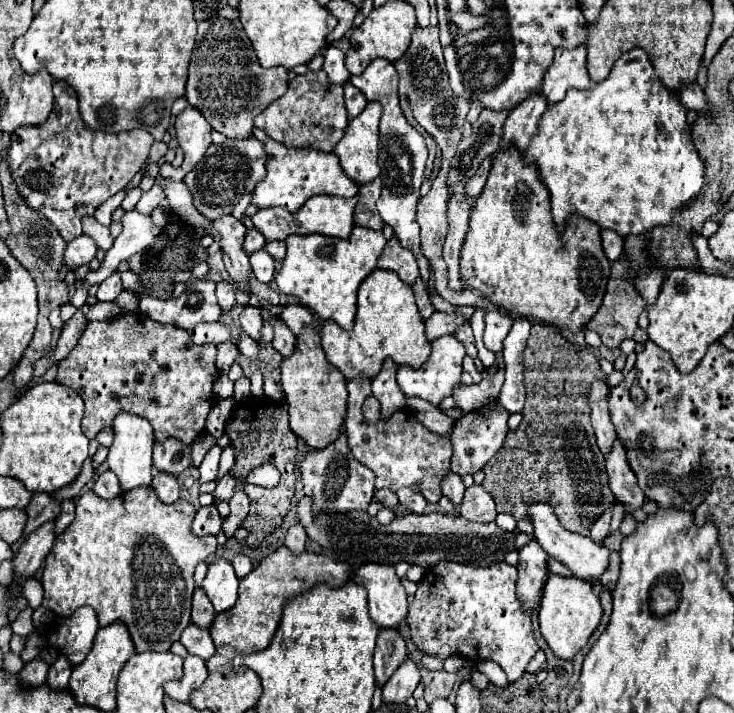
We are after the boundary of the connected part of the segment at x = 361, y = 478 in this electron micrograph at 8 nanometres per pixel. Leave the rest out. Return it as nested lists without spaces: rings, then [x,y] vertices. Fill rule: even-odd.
[[[344,432],[328,448],[308,450],[306,458],[300,462],[300,476],[306,496],[314,500],[314,514],[366,510],[374,496],[374,474],[350,454]]]

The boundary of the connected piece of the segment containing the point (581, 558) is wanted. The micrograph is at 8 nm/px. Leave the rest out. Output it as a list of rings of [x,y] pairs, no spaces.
[[[534,502],[530,508],[528,508],[528,516],[530,516],[530,522],[534,526],[534,536],[536,540],[540,542],[540,546],[552,556],[552,558],[558,558],[560,562],[564,562],[572,574],[576,578],[582,578],[582,580],[590,580],[590,578],[598,578],[606,568],[608,568],[608,558],[610,558],[610,550],[602,544],[596,544],[592,542],[588,536],[580,536],[580,534],[574,534],[574,532],[568,532],[564,530],[558,520],[556,520],[556,514],[554,510],[548,506],[548,504],[540,504],[540,502]]]

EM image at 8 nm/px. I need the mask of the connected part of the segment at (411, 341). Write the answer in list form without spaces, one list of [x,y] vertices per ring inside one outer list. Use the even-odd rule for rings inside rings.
[[[374,270],[358,290],[360,316],[354,320],[352,330],[344,330],[334,322],[326,322],[322,326],[322,348],[330,364],[334,364],[348,380],[364,374],[366,378],[374,378],[384,358],[392,358],[398,366],[420,368],[430,356],[430,342],[424,334],[424,322],[418,314],[412,286],[404,284],[398,274],[386,270]]]

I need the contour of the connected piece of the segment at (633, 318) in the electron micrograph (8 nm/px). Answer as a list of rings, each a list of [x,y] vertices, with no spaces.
[[[614,262],[604,302],[602,302],[600,310],[596,312],[596,316],[592,318],[592,322],[586,328],[598,332],[604,346],[618,348],[622,344],[622,340],[632,338],[632,334],[636,332],[638,316],[642,314],[642,310],[644,310],[644,300],[640,298],[640,294],[636,294],[636,288],[632,286],[632,278],[628,276],[628,266],[624,266],[624,262]]]

